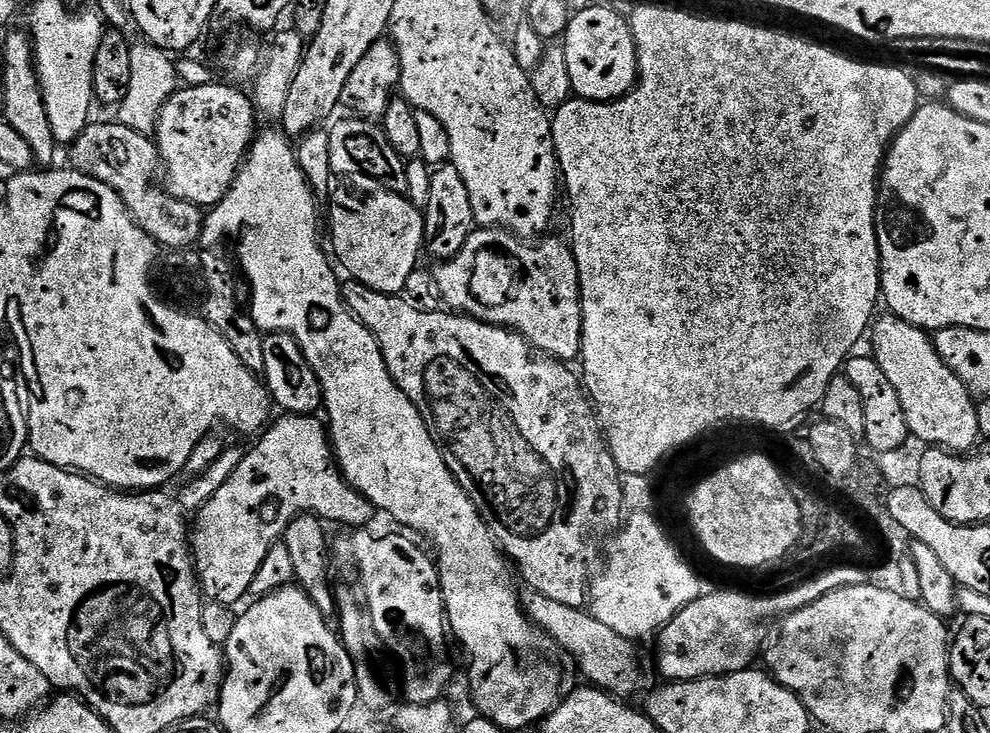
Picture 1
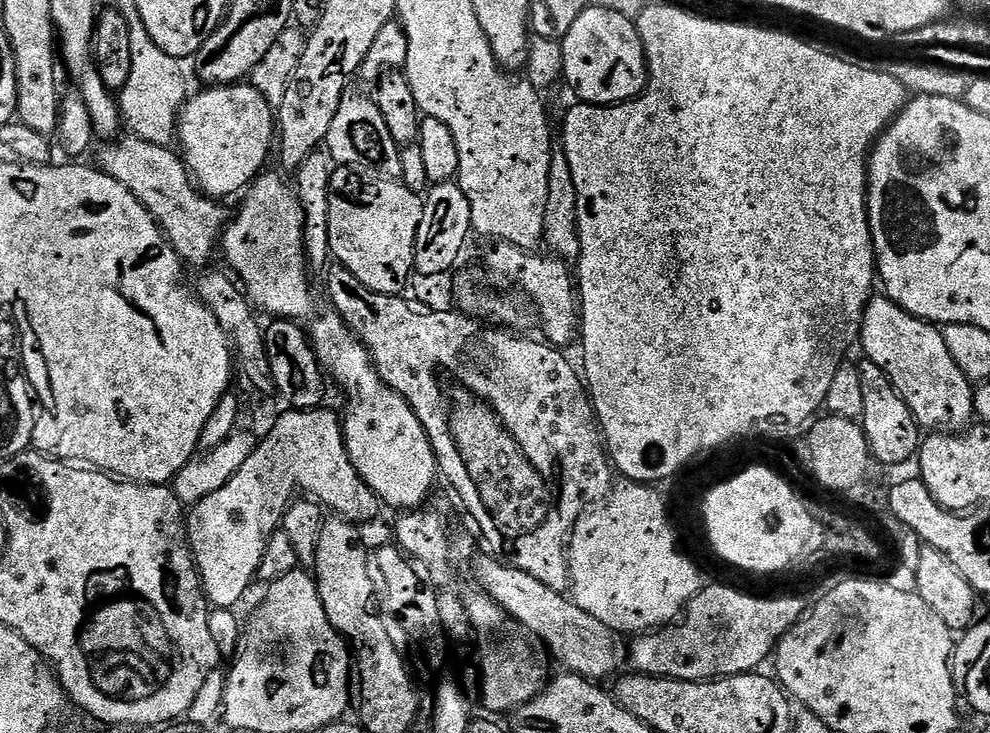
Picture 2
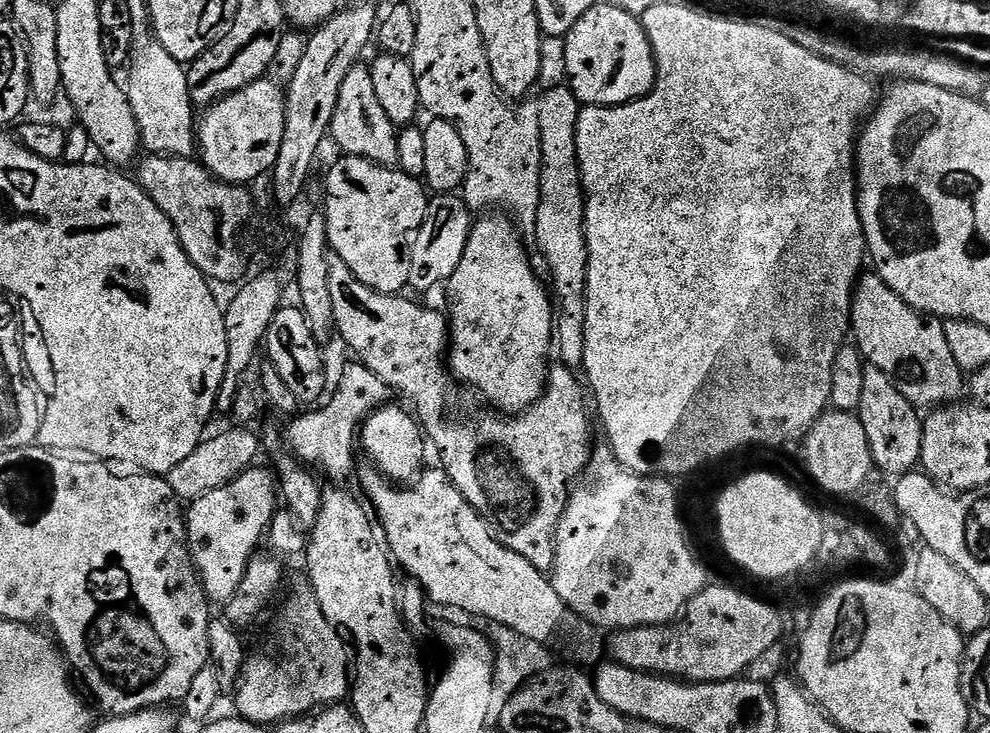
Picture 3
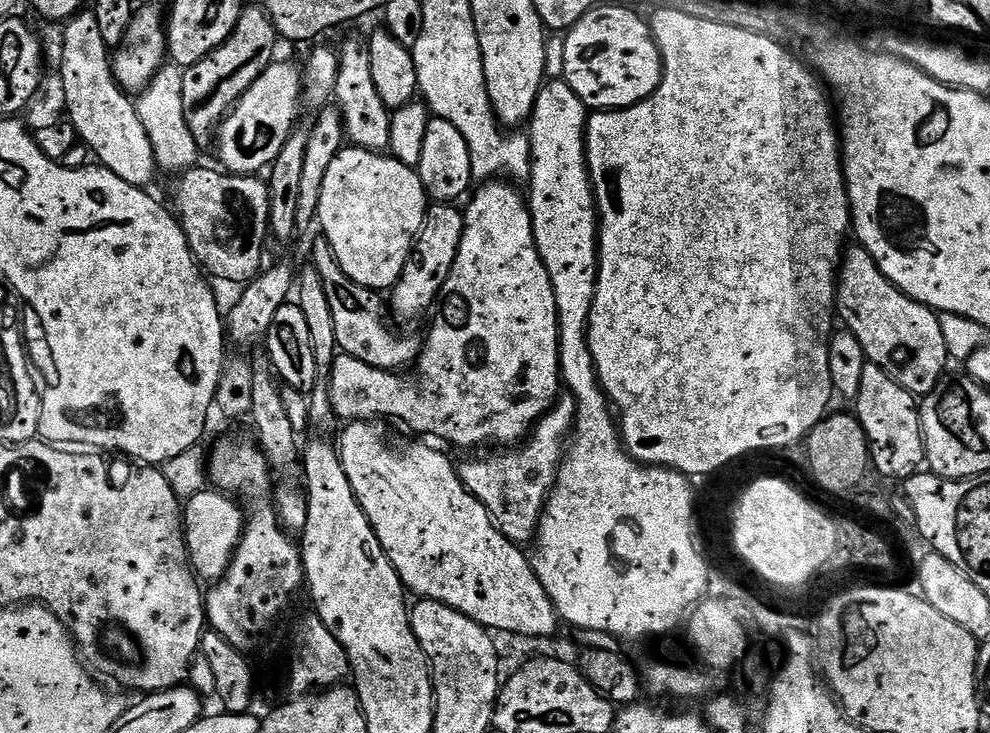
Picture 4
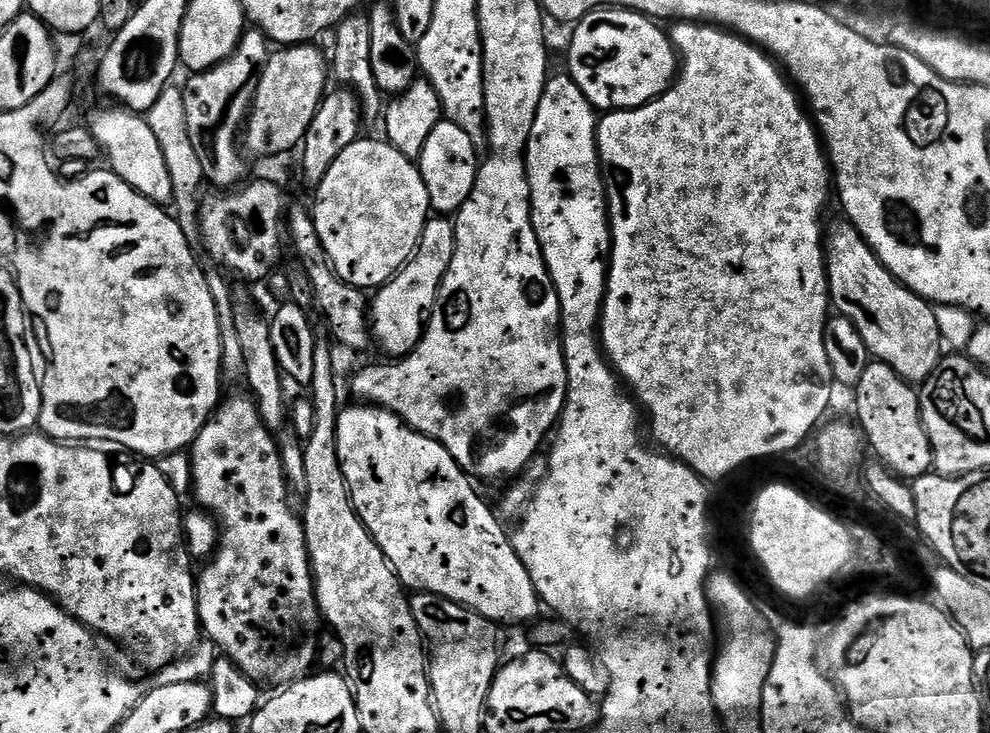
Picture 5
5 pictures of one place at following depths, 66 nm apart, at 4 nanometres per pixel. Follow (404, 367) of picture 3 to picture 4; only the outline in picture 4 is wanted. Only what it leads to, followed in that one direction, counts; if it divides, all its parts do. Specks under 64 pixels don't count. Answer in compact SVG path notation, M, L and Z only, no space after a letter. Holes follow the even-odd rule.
M317 238L313 242L310 264L318 270L318 274L322 274L322 286L326 286L326 299L330 302L330 315L334 318L336 346L343 355L353 356L358 358L358 362L366 362L366 366L387 372L404 370L407 364L412 366L419 361L421 341L416 341L412 336L399 336L394 329L388 328L389 313L385 301L384 304L380 301L381 293L358 286L358 282L354 282L354 278L338 266L338 258L328 240ZM571 394L561 395L539 424L533 427L526 442L505 447L504 456L484 456L481 460L468 460L459 465L460 481L474 494L474 498L478 498L478 502L482 502L482 506L486 506L501 534L517 546L531 545L535 541L544 505L556 487L566 441L575 423L576 399Z

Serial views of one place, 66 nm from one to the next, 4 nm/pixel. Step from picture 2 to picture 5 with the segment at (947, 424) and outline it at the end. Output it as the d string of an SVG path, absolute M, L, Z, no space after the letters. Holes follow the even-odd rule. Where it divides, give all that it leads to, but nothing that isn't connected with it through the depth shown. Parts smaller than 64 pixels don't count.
M847 218L826 228L826 263L830 304L839 315L850 318L866 342L869 357L890 366L904 380L923 382L942 359L942 341L935 307L893 278L862 234Z

